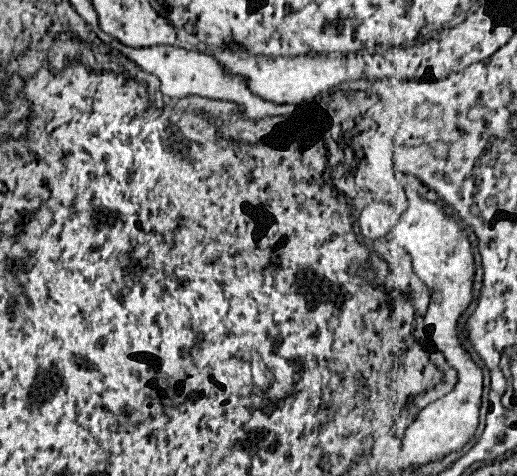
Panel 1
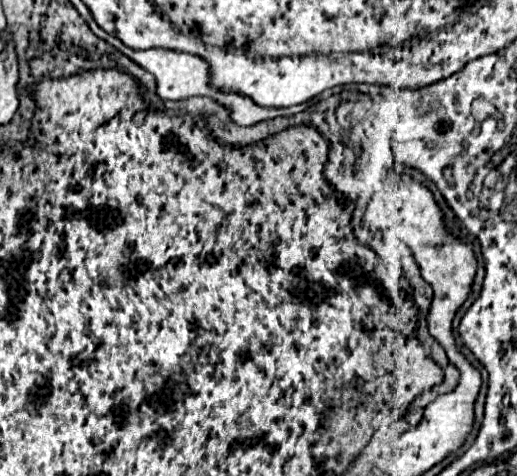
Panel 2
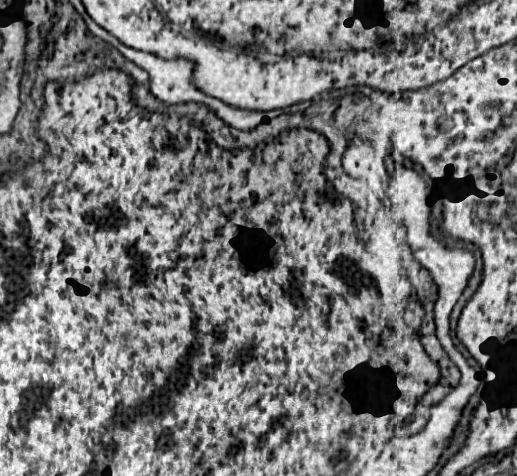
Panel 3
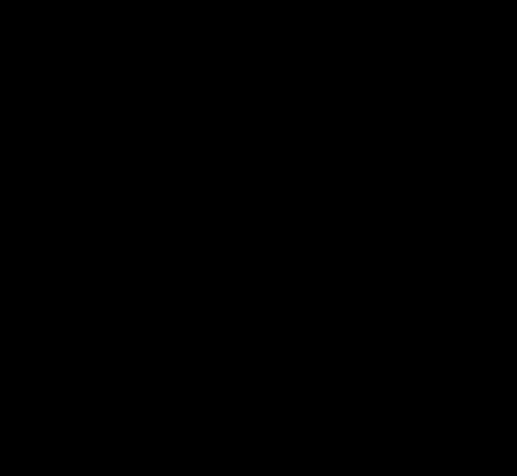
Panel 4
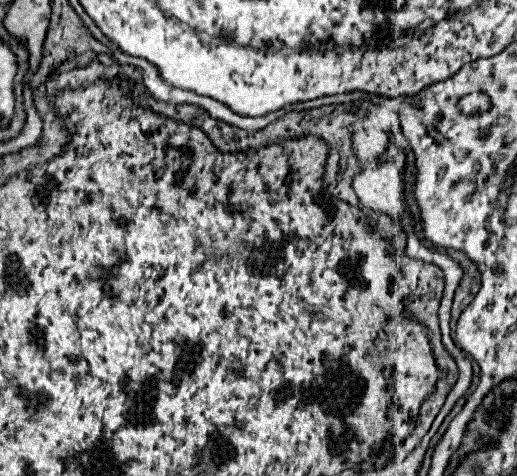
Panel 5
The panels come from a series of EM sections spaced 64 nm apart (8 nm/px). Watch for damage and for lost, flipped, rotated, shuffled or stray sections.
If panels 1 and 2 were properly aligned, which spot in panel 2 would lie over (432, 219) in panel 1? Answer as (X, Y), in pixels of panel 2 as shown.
(432, 219)

